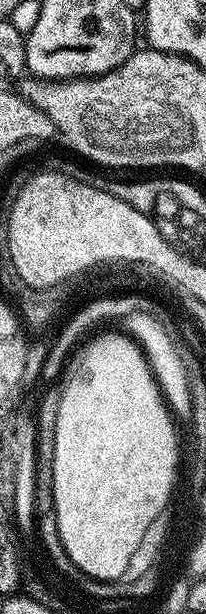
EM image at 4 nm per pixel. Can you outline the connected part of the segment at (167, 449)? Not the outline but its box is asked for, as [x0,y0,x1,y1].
[53,334,181,580]

